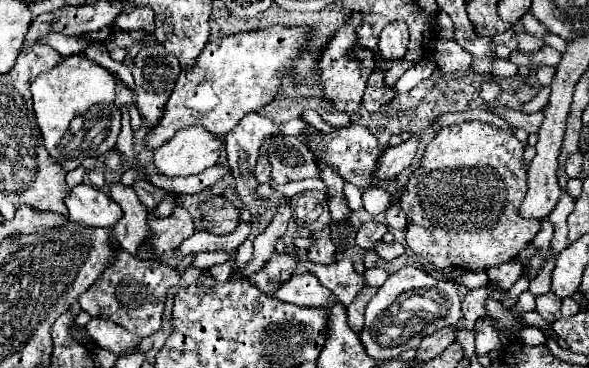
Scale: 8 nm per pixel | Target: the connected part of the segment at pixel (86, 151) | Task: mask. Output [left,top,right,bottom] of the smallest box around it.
[30,54,120,170]

